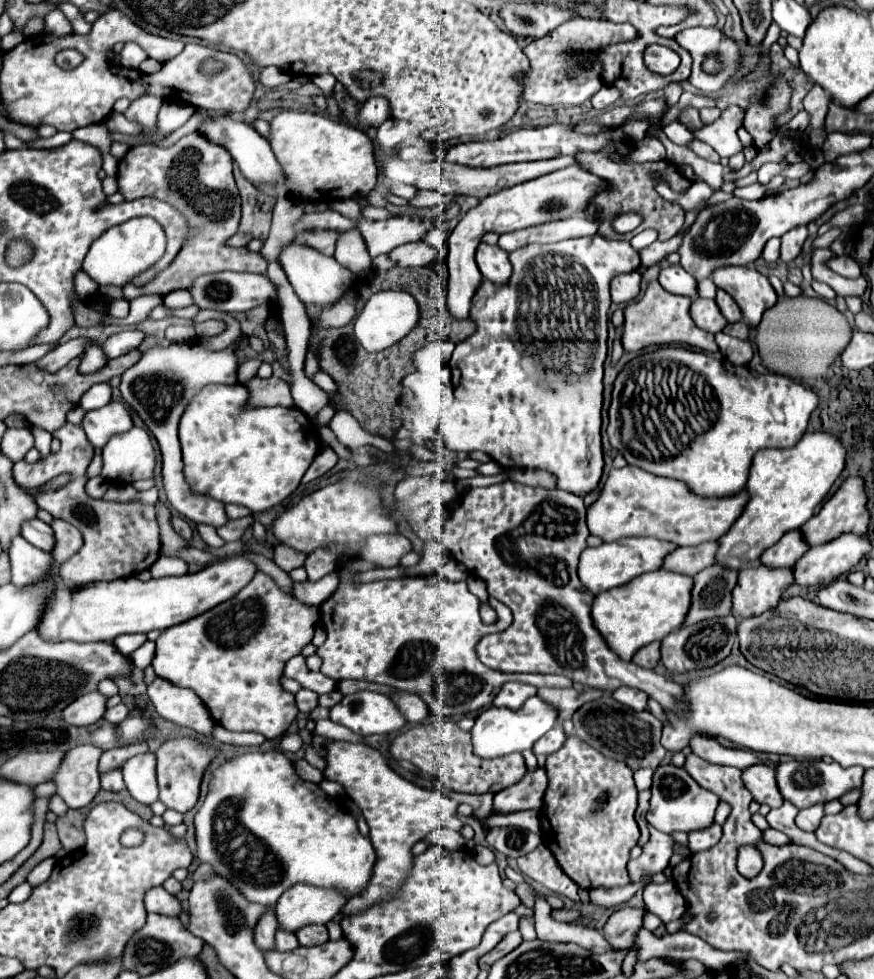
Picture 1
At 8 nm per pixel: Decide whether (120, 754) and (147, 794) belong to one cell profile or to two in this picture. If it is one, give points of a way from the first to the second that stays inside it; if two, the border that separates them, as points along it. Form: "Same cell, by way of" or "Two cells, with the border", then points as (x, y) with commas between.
Two cells, with the border (121, 768), (127, 760), (130, 760), (132, 757), (135, 757), (136, 755), (147, 753), (149, 751)

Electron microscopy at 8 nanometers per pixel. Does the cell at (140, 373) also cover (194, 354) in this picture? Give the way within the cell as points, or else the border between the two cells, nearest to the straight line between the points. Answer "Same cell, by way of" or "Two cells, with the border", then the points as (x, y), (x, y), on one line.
Same cell, by way of (166, 366)

